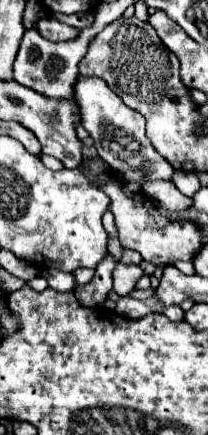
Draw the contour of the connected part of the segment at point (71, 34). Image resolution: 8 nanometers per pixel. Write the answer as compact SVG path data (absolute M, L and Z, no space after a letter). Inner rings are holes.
M43 18L39 20L37 24L37 30L43 38L51 40L51 42L63 42L63 40L75 40L79 36L79 30L67 26L67 24L61 24L59 20L55 18Z

